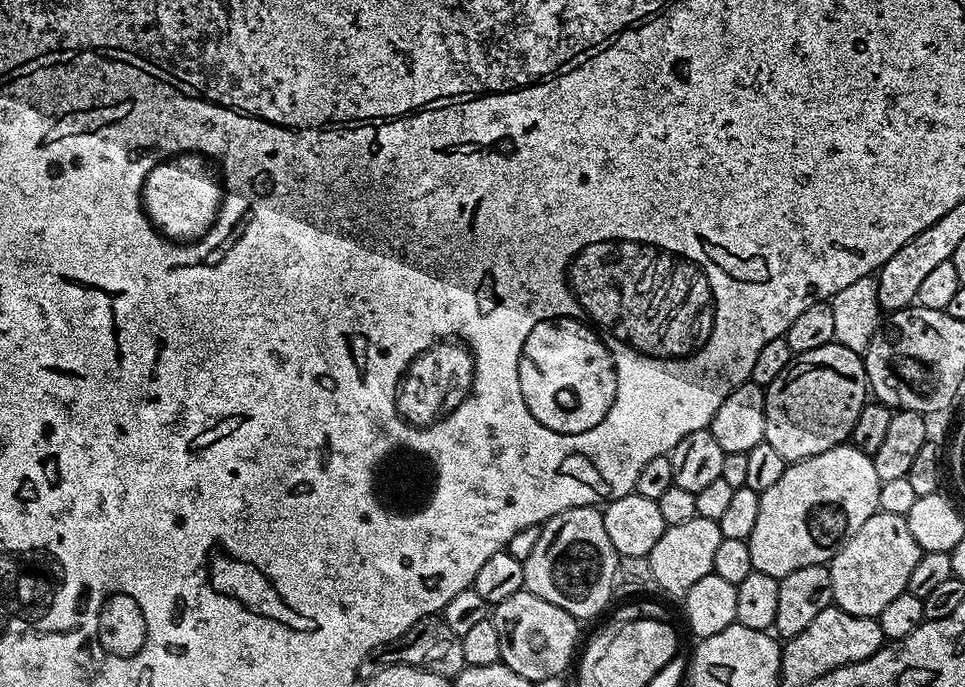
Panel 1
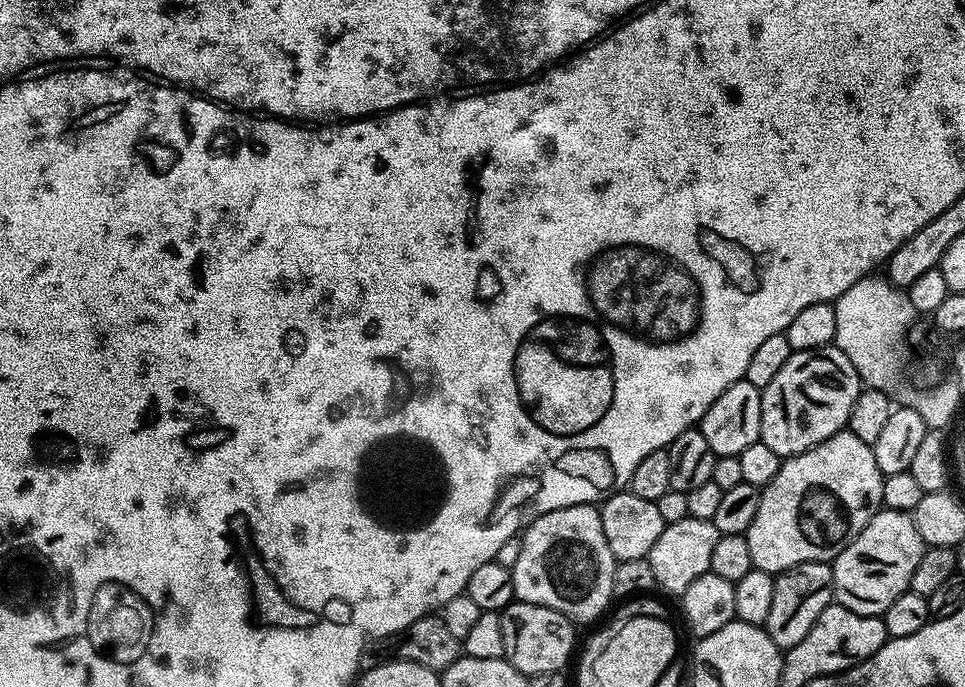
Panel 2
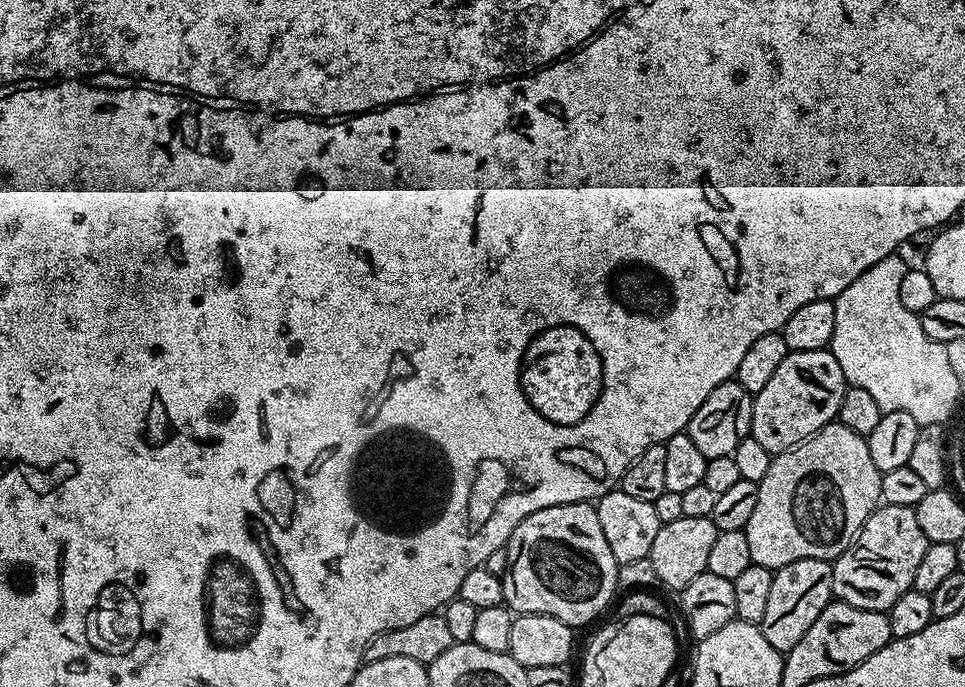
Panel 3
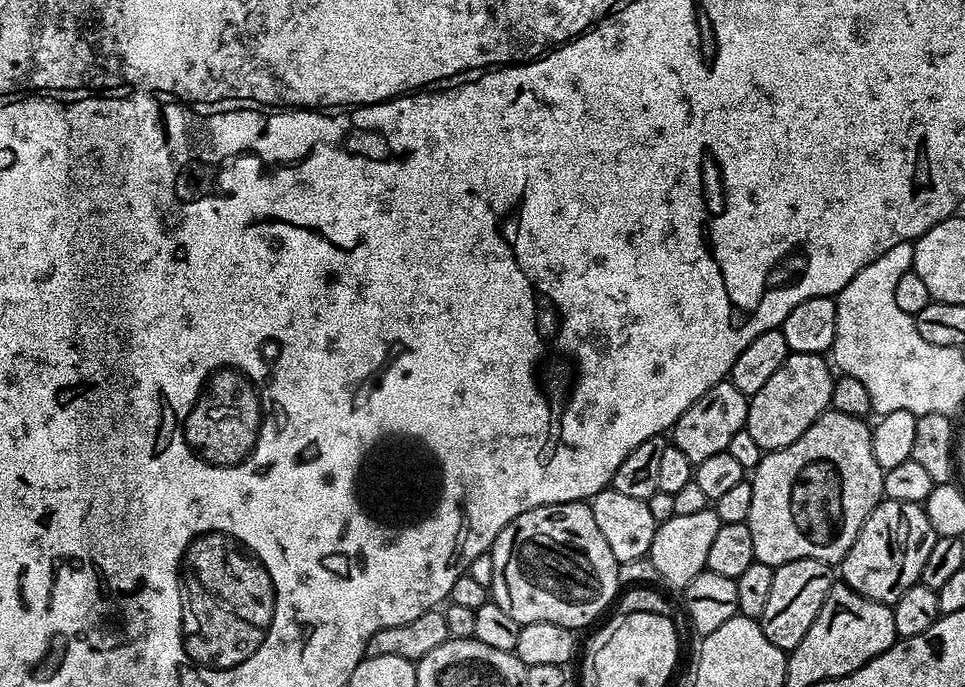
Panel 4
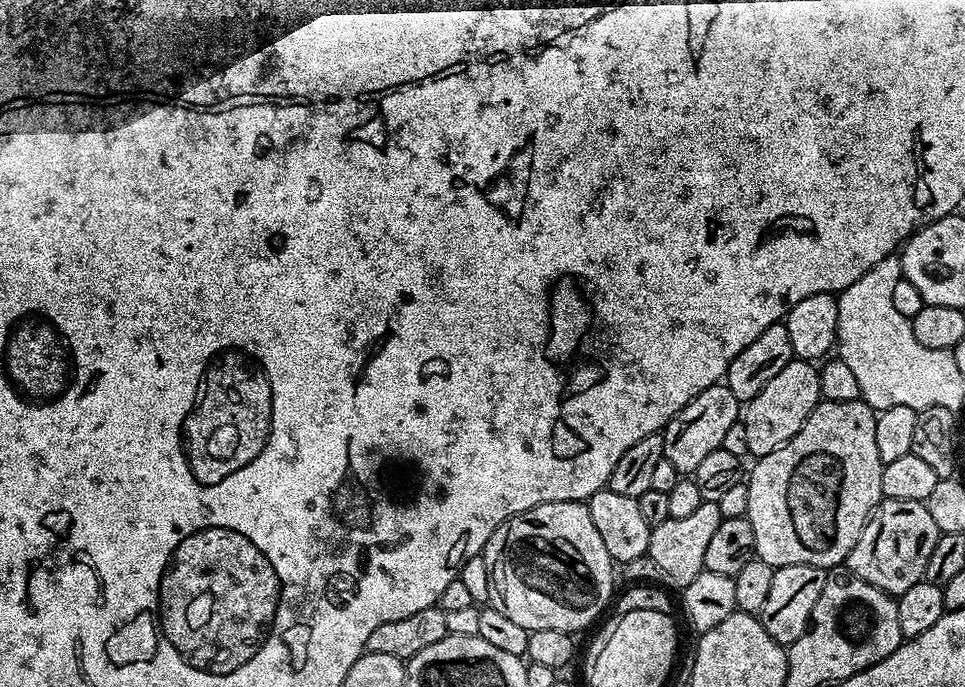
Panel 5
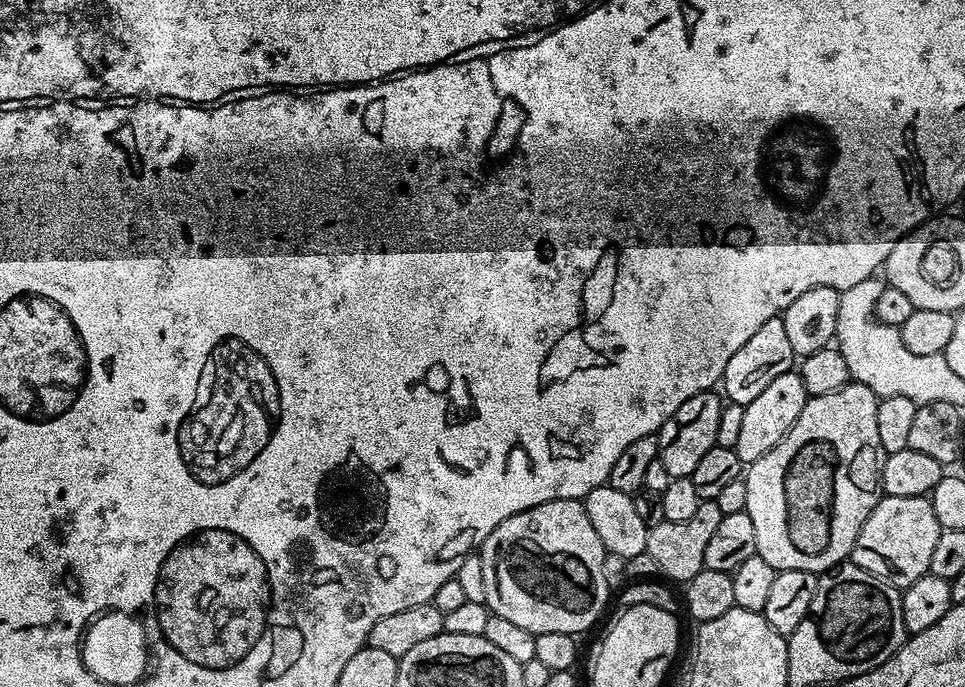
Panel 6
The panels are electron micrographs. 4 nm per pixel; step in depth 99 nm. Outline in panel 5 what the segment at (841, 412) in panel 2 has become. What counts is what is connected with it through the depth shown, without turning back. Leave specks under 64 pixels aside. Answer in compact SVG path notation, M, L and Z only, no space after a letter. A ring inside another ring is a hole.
M793 358L785 368L742 408L742 423L746 426L746 446L753 457L759 458L781 448L787 440L794 438L798 430L810 418L822 397L820 395L820 373L815 363Z

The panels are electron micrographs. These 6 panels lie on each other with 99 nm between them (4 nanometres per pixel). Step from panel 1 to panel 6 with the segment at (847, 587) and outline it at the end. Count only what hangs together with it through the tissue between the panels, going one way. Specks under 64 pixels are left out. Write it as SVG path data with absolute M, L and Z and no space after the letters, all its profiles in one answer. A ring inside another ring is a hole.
M881 495L854 542L851 563L901 590L906 589L918 578L929 575L930 557L941 530L928 496L898 498Z

